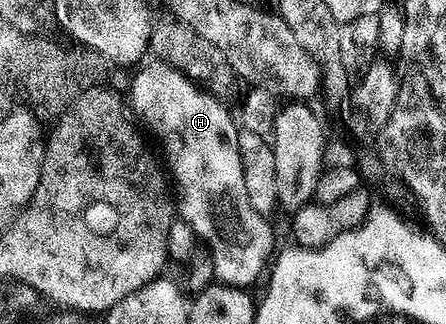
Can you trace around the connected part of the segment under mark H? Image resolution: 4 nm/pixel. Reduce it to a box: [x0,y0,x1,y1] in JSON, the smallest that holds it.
[127,60,275,288]

